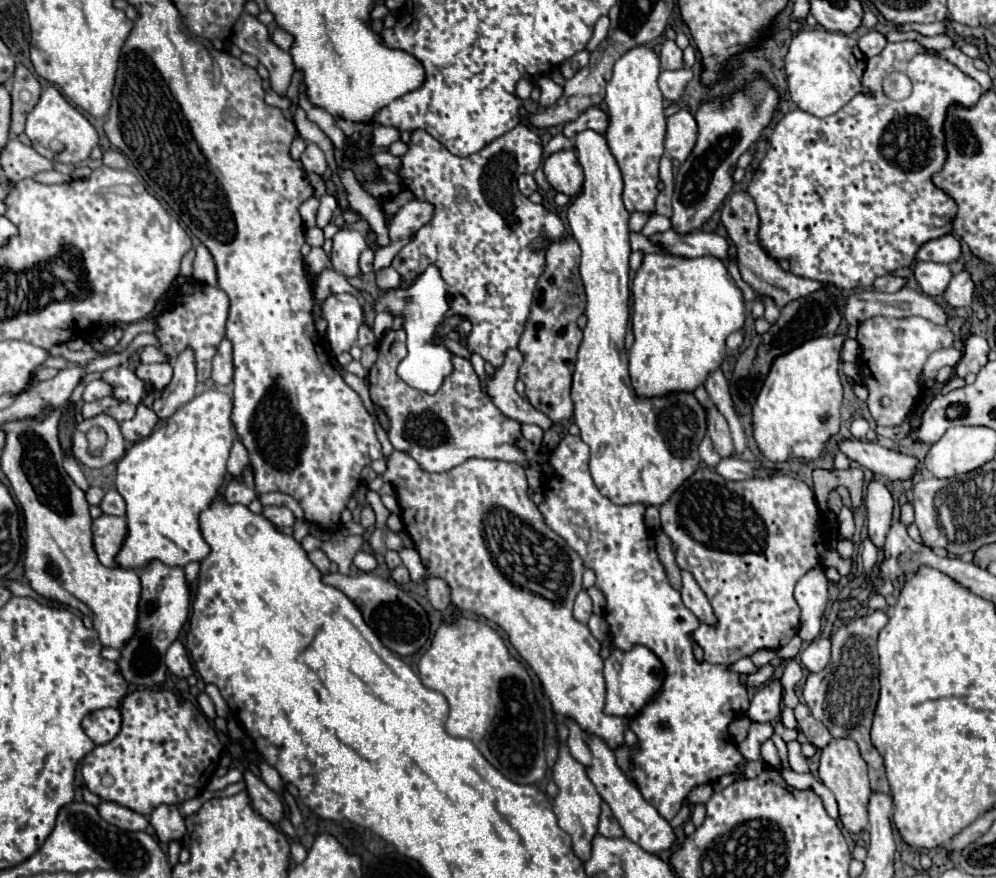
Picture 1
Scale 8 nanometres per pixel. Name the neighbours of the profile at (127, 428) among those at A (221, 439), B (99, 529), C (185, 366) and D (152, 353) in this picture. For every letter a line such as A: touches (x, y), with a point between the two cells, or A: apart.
A: touches (145, 437)
B: apart
C: touches (154, 413)
D: apart

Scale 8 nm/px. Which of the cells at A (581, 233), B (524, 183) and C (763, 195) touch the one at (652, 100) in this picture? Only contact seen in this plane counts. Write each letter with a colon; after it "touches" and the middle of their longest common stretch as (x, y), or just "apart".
A: touches (620, 173)
B: apart
C: apart

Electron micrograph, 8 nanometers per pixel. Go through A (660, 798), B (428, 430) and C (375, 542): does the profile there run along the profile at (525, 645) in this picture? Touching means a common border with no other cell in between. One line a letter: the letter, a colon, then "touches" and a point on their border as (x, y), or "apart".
A: touches (560, 537)
B: touches (455, 465)
C: touches (410, 538)

